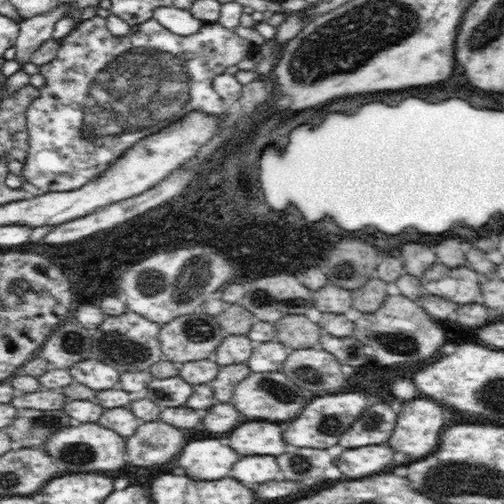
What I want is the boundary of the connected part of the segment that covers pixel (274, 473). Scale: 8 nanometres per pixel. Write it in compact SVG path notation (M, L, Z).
M272 455L240 456L238 464L232 466L230 477L248 484L260 484L268 480L281 479L280 467Z

